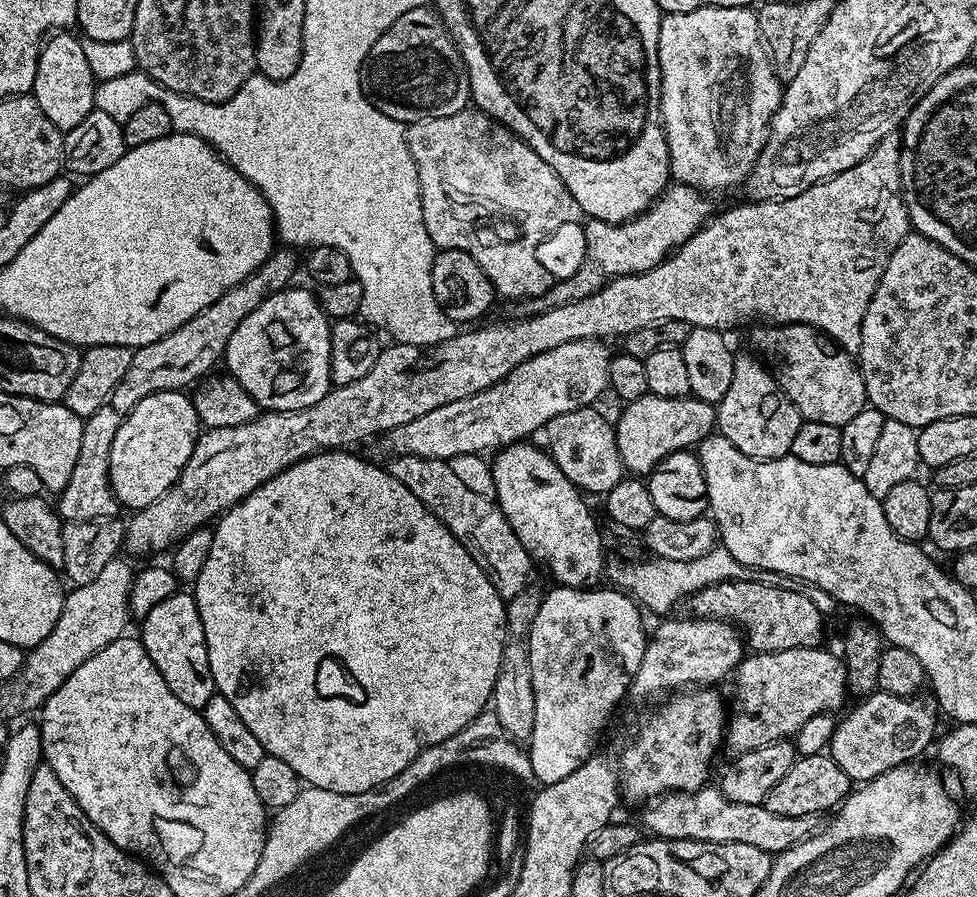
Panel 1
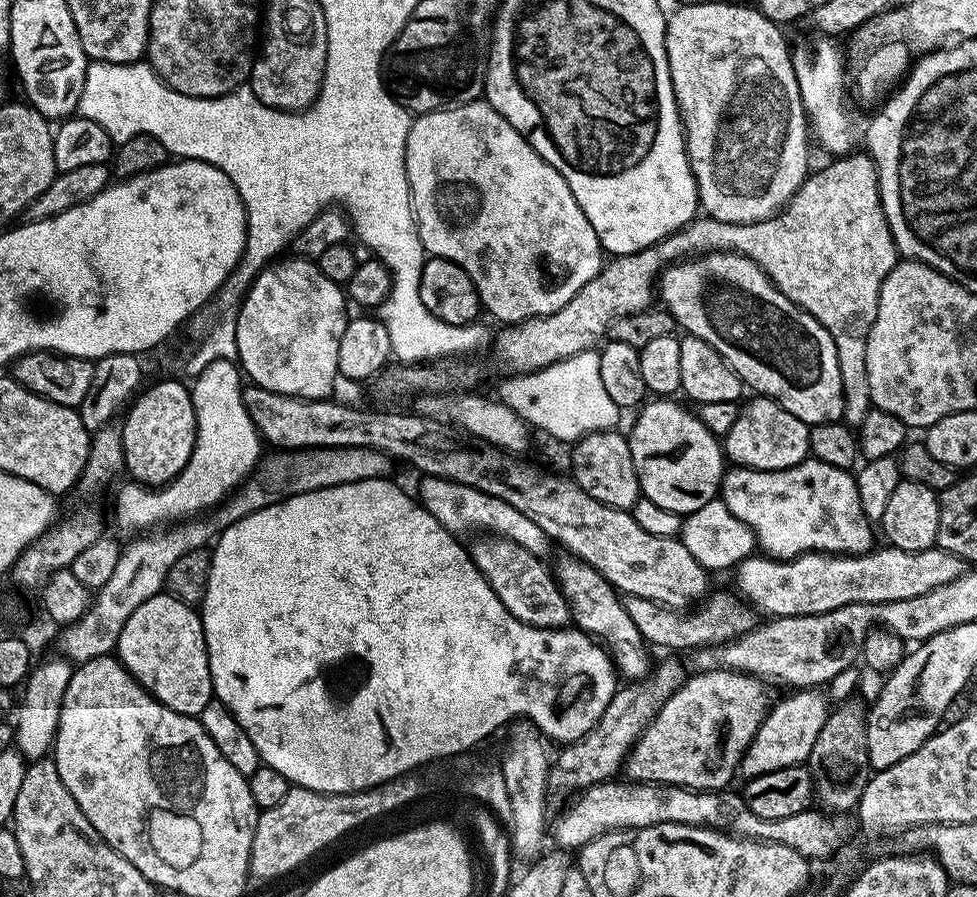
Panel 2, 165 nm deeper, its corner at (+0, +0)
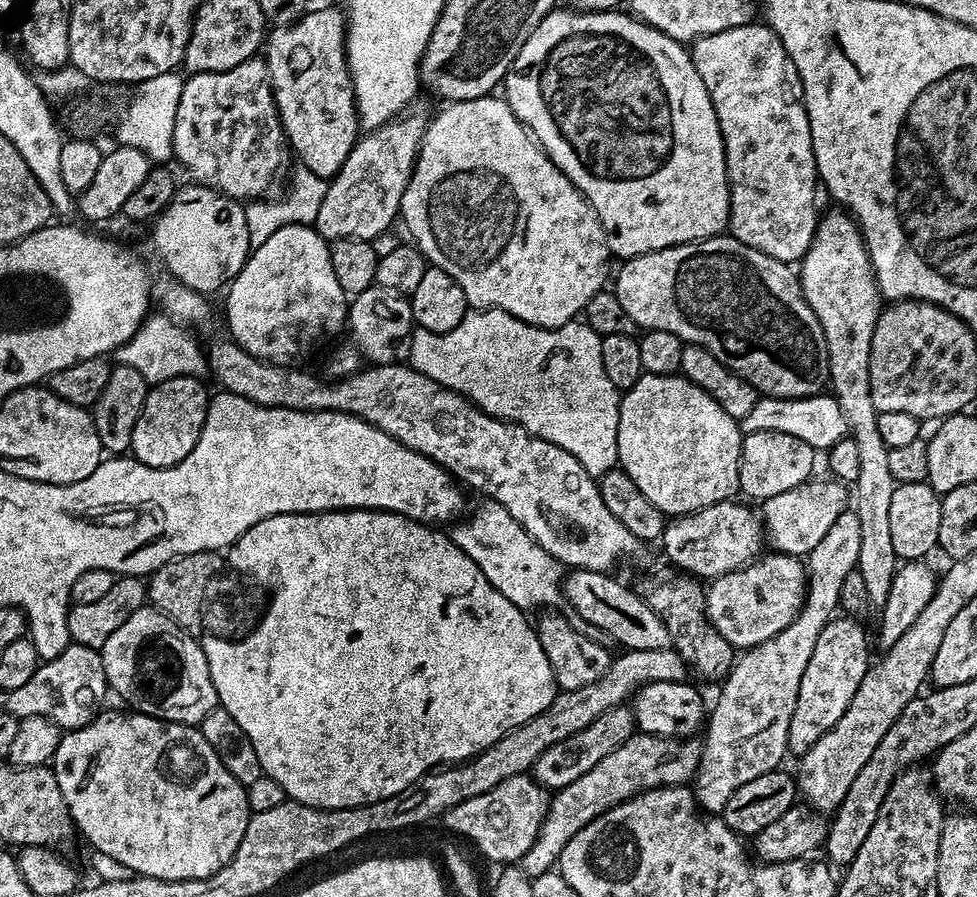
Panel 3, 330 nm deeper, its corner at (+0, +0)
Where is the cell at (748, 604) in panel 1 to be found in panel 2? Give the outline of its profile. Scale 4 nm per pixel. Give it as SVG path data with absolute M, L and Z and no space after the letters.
M713 591L699 606L681 612L641 596L629 596L623 603L626 614L630 614L634 626L638 626L642 638L653 649L688 648L687 650L695 650L710 648L714 644L728 644L742 634L751 631L758 623L753 609L745 604L739 595L731 591L730 593L715 592Z

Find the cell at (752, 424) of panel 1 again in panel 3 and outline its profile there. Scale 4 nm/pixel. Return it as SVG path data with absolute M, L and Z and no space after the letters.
M762 430L758 434L744 436L740 442L740 487L749 501L762 502L774 498L774 494L786 494L794 486L808 483L816 464L817 449L794 434L778 434L774 430Z

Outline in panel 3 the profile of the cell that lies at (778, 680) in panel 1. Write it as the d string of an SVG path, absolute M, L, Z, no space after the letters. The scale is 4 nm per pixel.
M633 734L618 750L606 754L594 770L586 770L582 778L574 778L570 786L559 789L549 799L548 813L538 830L534 846L524 855L522 868L529 877L535 878L543 872L557 867L566 842L578 834L594 818L608 812L614 806L626 802L639 792L649 792L652 788L665 786L684 786L695 777L696 767L700 764L702 744L696 738L665 738L647 734Z

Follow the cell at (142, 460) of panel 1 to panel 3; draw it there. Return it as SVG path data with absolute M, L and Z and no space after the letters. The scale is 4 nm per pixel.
M179 376L149 387L148 397L142 406L142 414L134 426L134 438L130 452L135 459L151 468L169 468L182 462L182 458L186 458L186 454L190 454L194 450L200 437L200 431L204 428L208 417L210 392L204 389L202 381L203 379L195 376Z

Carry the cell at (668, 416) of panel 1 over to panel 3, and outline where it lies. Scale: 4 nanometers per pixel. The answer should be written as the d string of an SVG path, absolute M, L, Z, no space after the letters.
M831 394L793 400L761 395L754 402L753 409L738 423L744 436L758 434L762 430L774 430L778 434L794 434L794 438L802 438L802 442L817 450L832 448L834 442L845 439L849 435L846 414L842 414L842 406L838 406L836 397Z

